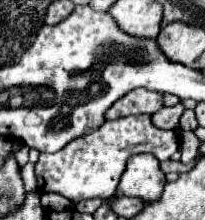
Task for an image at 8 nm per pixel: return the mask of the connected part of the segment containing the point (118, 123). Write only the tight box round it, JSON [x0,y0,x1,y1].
[35,117,179,203]

